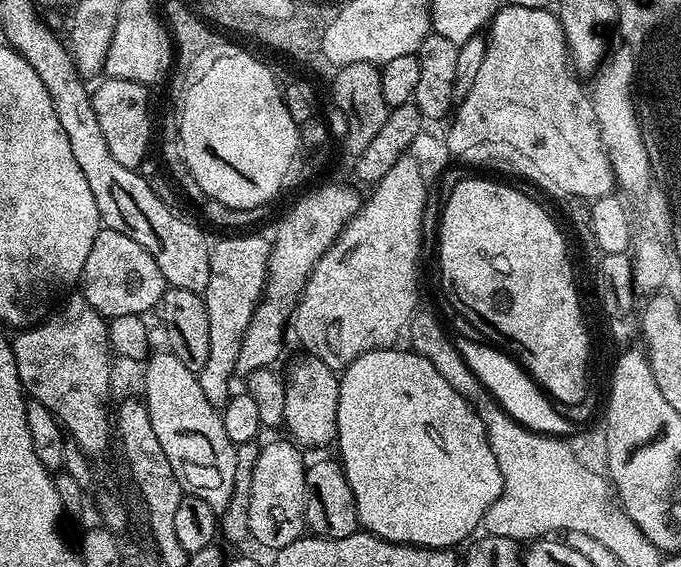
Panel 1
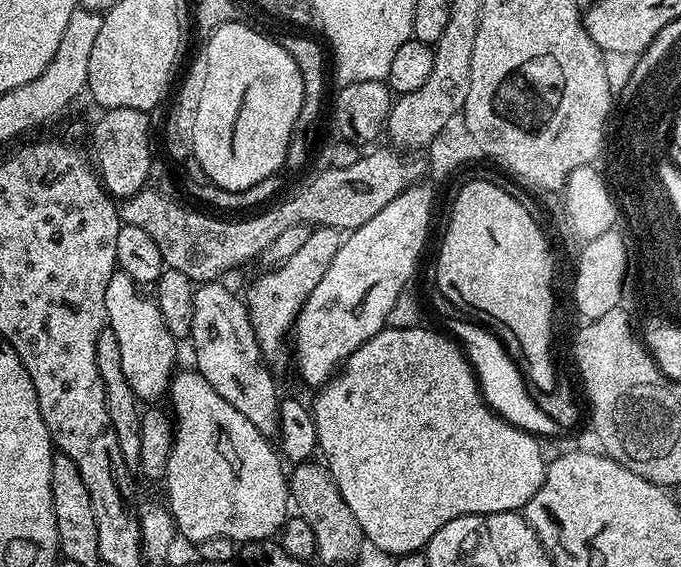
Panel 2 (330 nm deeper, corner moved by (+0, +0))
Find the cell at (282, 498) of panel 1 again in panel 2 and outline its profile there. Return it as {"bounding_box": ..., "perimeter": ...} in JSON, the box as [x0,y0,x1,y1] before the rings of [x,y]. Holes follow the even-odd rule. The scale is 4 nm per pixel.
{"bounding_box":[167,370,290,542],"perimeter":[[[183,370],[175,373],[170,385],[174,413],[172,453],[168,456],[167,507],[176,522],[177,533],[199,542],[210,538],[226,538],[233,542],[255,542],[275,537],[290,516],[289,477],[285,465],[269,437],[263,436],[226,398],[222,398],[204,381],[199,372]]]}

